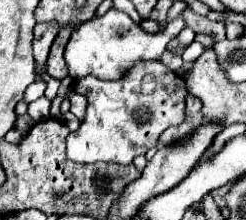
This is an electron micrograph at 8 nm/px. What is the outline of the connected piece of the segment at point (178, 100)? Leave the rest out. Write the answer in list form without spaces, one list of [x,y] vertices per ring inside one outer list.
[[[143,61],[119,81],[101,81],[93,75],[77,79],[75,91],[89,101],[81,127],[67,137],[67,159],[75,163],[109,161],[129,165],[137,155],[145,155],[155,147],[167,127],[185,119],[185,81],[161,61]]]

